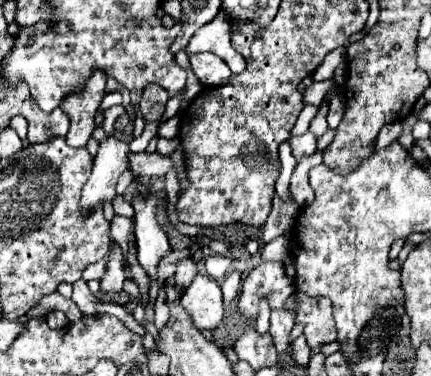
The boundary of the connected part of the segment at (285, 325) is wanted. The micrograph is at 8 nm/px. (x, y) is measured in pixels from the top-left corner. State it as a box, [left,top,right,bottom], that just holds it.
[271,308,295,352]

